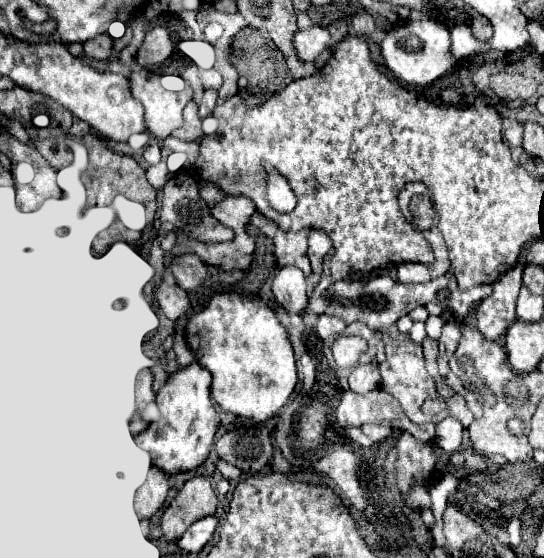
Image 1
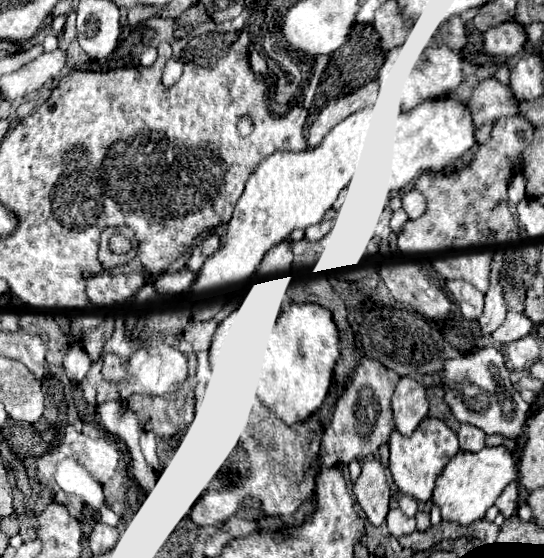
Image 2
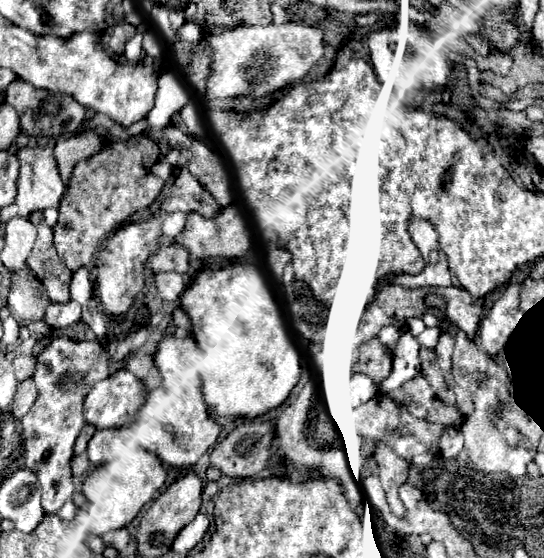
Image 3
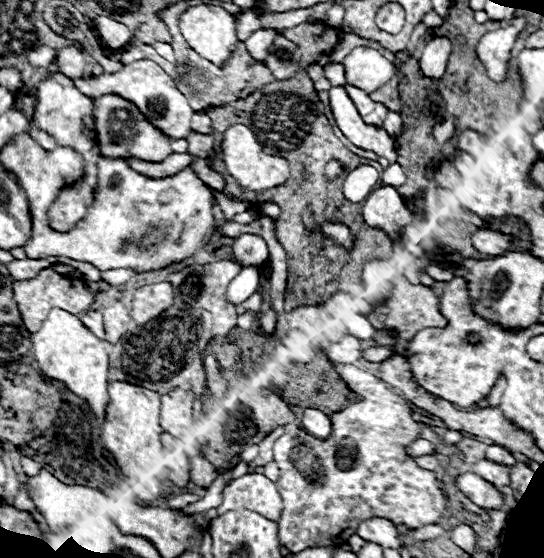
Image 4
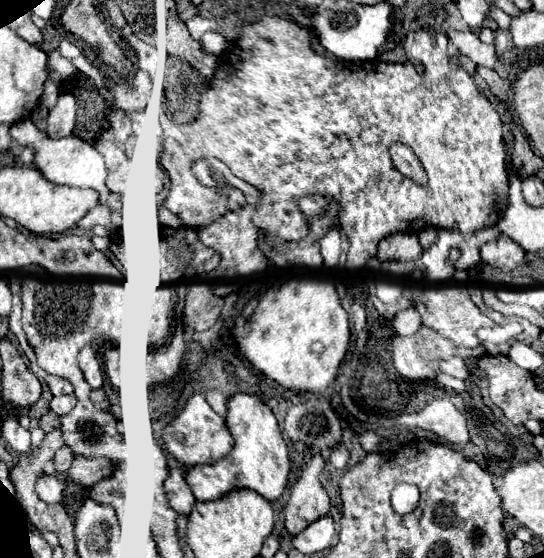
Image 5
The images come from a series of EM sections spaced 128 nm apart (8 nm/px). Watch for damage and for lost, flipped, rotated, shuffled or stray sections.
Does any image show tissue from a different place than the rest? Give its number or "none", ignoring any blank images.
4

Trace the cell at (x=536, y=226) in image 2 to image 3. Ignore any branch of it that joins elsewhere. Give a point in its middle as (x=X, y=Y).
(x=20, y=235)

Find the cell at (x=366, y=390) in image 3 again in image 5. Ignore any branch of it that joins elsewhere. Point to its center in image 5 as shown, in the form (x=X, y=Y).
(x=408, y=321)

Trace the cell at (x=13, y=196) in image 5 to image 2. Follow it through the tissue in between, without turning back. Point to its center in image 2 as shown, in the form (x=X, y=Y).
(x=287, y=191)

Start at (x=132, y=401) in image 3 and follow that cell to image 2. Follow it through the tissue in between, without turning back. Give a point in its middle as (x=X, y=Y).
(x=410, y=404)

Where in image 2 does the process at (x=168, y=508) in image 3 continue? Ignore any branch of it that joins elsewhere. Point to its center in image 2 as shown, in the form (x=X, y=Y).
(x=372, y=490)

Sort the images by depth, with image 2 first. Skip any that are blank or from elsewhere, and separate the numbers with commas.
2, 5, 1, 3

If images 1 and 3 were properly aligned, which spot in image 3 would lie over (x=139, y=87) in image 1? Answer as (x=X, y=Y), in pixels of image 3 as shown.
(x=150, y=73)

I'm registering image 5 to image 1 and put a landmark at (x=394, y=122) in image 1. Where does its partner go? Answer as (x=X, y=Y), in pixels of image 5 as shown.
(x=355, y=103)

